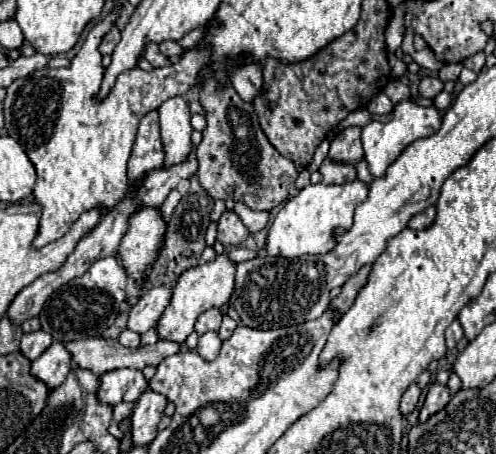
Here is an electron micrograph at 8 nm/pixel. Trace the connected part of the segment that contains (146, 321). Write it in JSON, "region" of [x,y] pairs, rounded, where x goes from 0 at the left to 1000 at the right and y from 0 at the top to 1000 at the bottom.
{"region":[[[313,630],[284,648],[280,665],[260,687],[256,722],[268,731],[296,731],[304,718],[321,709],[321,696],[333,687],[337,670],[345,665],[345,630]]]}

